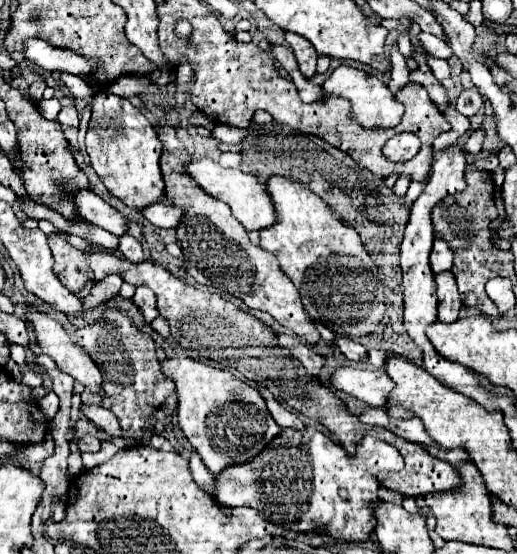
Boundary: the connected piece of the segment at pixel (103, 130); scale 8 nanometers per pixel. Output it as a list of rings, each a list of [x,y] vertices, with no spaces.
[[[103,90],[103,94],[93,96],[93,116],[87,130],[87,154],[91,158],[91,166],[101,178],[101,182],[107,186],[107,190],[121,198],[127,206],[141,210],[149,204],[155,204],[163,196],[163,178],[159,170],[159,158],[161,158],[161,140],[153,124],[143,116],[143,112],[133,106],[127,98],[111,94],[109,90]]]

